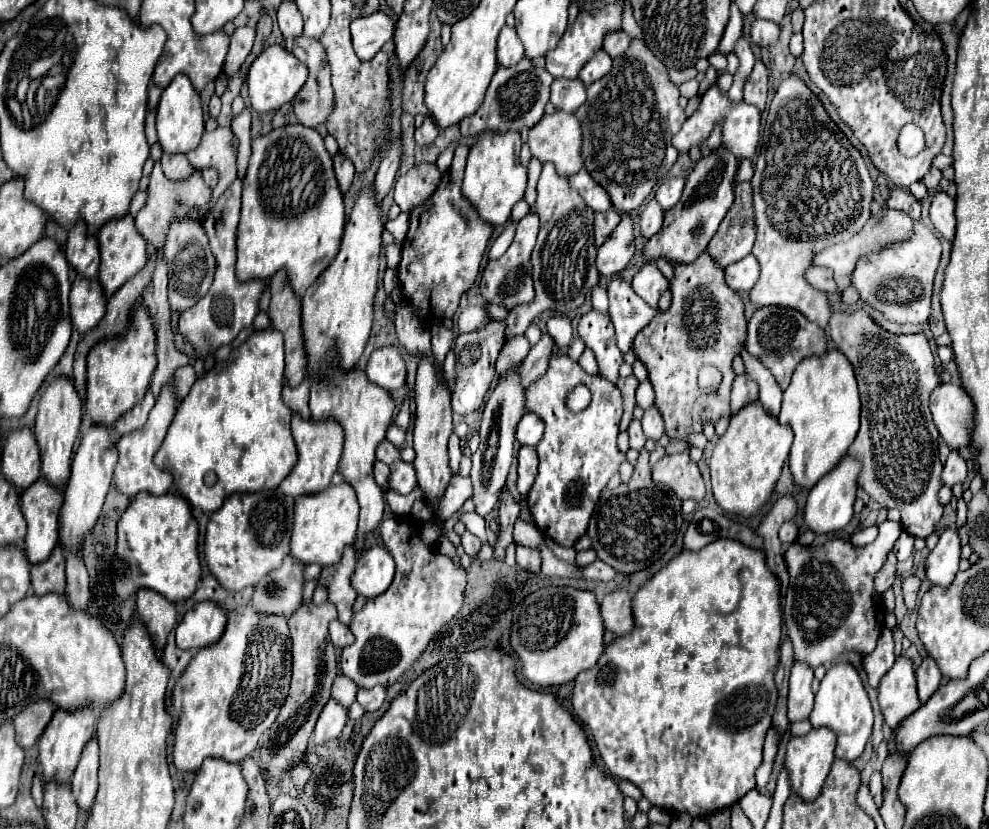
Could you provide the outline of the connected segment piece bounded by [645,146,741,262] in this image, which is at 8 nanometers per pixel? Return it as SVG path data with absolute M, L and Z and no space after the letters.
M719 146L717 150L703 150L703 158L695 164L685 182L679 204L665 212L663 228L645 246L645 256L649 260L663 256L669 262L693 262L707 250L707 244L711 242L723 216L727 214L727 208L731 206L735 172L739 170L739 164L741 160L725 146Z

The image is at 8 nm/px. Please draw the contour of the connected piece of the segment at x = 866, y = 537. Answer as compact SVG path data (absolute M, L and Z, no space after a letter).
M871 526L871 528L863 528L863 530L855 532L855 534L851 536L851 544L859 548L859 546L865 546L865 544L873 542L875 538L877 538L877 526Z

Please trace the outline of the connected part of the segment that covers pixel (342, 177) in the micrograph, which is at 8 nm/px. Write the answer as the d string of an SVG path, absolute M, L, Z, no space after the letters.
M343 152L333 156L333 166L335 166L335 174L337 174L337 180L339 180L341 192L345 192L353 182L355 166L351 164L351 160L347 160L347 156L343 156Z

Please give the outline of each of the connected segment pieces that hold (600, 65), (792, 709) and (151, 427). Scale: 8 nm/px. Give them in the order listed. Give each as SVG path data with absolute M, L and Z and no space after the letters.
M601 50L597 52L579 72L579 80L587 86L593 84L595 80L601 80L603 76L607 76L607 72L611 72L611 58Z
M793 664L791 680L789 680L789 720L799 722L811 714L813 708L813 668L805 664Z
M171 378L161 388L161 394L159 394L157 404L153 406L153 410L149 414L147 424L139 432L121 436L115 444L115 448L119 450L119 462L115 466L115 478L113 480L115 480L115 486L119 492L123 492L127 496L135 496L139 492L149 492L153 496L161 496L161 494L169 492L169 488L173 486L173 476L165 470L159 470L153 462L153 456L155 456L155 450L159 450L159 446L167 434L167 428L171 426L175 410L177 410L177 388L175 388L175 378Z

